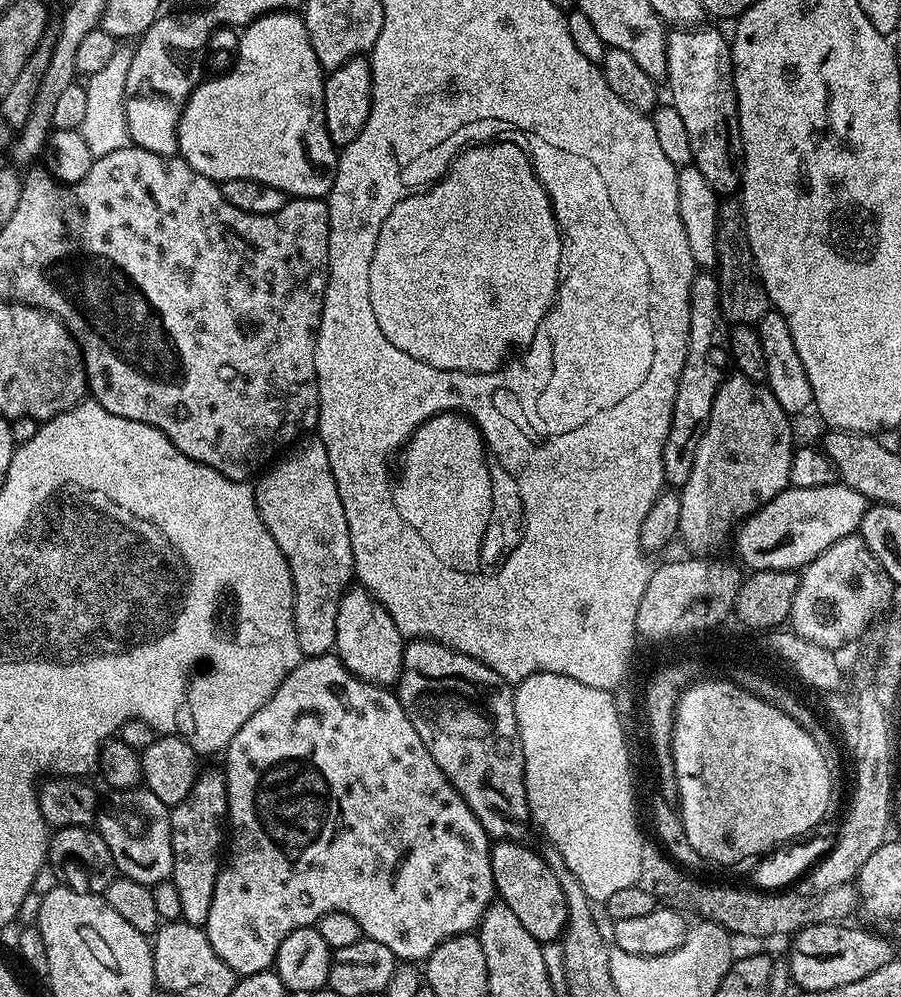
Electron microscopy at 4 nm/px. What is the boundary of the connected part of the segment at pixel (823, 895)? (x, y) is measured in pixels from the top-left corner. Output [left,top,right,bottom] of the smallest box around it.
[654,876,858,938]

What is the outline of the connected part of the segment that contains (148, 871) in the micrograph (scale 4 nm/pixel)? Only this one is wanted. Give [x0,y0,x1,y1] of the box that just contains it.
[94,786,174,886]

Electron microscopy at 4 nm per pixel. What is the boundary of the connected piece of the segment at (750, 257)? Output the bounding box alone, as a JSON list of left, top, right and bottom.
[714,198,770,325]

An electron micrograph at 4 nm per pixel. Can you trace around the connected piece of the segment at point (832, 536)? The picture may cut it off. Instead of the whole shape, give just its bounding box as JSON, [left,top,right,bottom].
[734,482,870,572]

